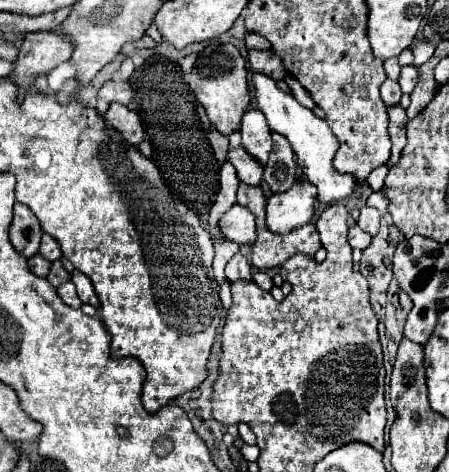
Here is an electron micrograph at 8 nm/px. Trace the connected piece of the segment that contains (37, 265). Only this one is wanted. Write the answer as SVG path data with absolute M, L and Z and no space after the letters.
M39 253L33 255L33 257L29 257L29 259L27 259L27 265L29 265L29 271L31 271L33 275L37 275L37 277L47 277L49 267L51 267L51 263L45 261L45 257L41 257Z

